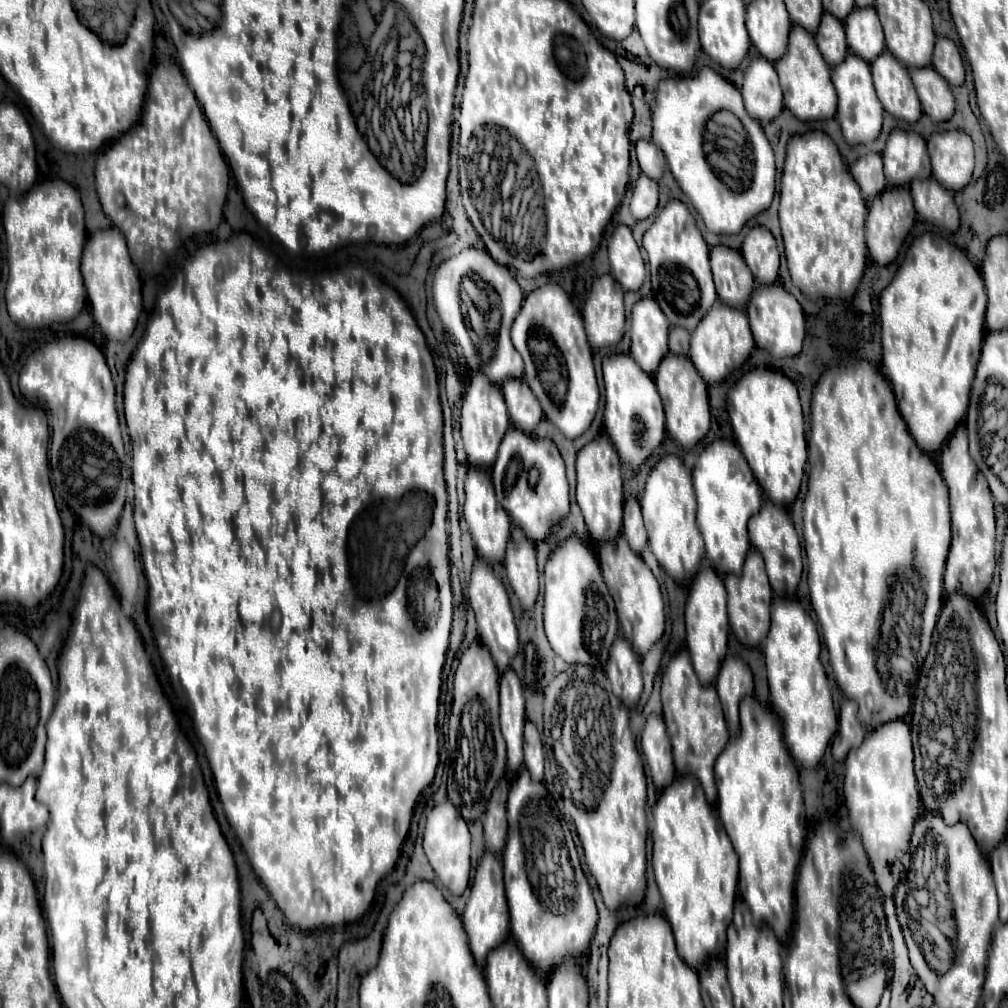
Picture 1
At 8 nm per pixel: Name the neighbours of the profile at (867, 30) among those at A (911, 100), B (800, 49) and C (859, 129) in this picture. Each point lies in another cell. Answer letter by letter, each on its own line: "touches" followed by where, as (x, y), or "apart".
A: touches (878, 55)
B: apart
C: touches (859, 56)

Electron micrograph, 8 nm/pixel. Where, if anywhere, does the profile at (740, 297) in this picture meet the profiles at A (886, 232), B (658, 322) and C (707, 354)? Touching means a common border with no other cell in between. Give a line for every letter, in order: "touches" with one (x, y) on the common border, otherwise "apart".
A: apart
B: apart
C: touches (730, 305)

